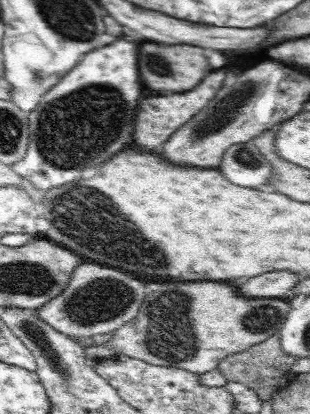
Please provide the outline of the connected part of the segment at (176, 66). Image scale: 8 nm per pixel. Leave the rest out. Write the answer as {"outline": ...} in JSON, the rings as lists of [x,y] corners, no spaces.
{"outline":[[[148,46],[148,52],[142,54],[140,70],[142,70],[142,80],[146,82],[144,86],[150,86],[152,90],[184,92],[184,90],[190,90],[192,86],[196,86],[210,72],[210,64],[208,64],[202,48],[194,48],[194,46],[166,46],[166,48]]]}

